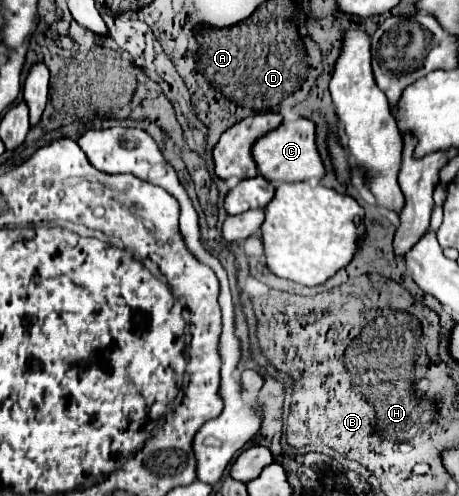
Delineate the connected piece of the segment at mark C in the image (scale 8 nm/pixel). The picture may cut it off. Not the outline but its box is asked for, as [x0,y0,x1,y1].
[252,118,324,182]

